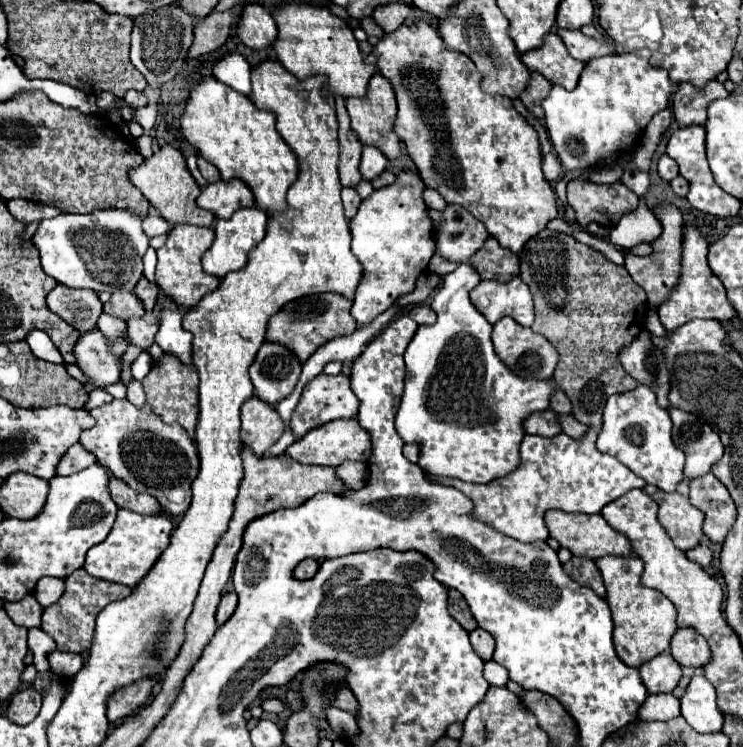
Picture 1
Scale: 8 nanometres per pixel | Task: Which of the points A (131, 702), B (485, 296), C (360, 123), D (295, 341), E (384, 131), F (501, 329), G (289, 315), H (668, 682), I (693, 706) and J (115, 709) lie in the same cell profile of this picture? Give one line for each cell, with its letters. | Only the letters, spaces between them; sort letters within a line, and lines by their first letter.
A J
B
C E
D G
F
H
I

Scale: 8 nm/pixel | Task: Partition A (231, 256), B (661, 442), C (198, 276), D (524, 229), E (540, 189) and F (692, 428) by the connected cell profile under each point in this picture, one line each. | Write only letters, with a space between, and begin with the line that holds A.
A
B
C
D E
F

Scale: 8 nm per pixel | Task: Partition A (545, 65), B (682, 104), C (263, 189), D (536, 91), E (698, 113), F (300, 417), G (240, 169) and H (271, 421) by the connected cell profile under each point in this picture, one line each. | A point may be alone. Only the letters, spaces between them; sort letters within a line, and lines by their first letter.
A
B E
C G
D
F
H

